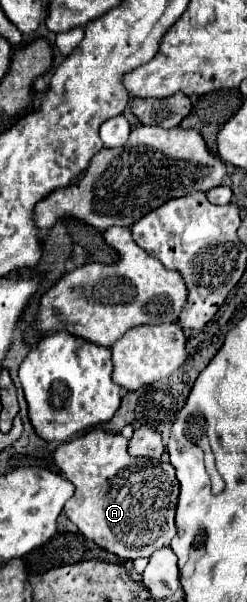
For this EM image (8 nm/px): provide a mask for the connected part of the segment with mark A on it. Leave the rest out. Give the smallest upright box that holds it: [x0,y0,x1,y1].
[53,428,179,560]

